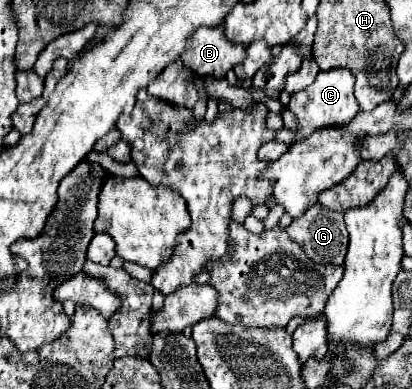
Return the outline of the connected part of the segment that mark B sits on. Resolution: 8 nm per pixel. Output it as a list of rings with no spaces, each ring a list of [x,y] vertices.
[[[203,27],[191,33],[187,49],[181,53],[183,65],[197,75],[225,77],[239,61],[243,61],[245,47],[227,41],[223,27]]]

